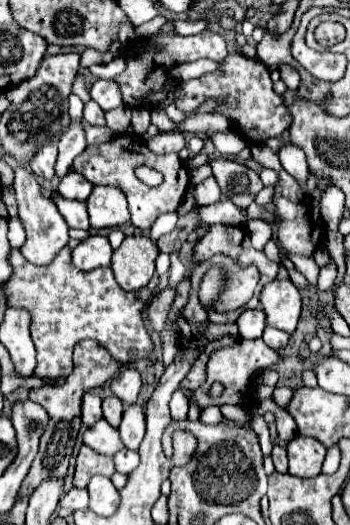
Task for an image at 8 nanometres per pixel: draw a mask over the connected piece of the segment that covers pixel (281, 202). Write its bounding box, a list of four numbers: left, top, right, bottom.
[250,143,332,255]

